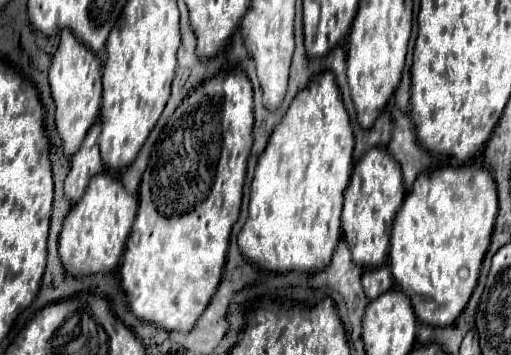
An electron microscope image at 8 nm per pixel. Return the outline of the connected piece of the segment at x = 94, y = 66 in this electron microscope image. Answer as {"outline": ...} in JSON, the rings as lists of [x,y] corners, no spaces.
{"outline":[[[65,29],[59,33],[59,47],[51,59],[49,67],[49,85],[53,93],[53,101],[57,105],[55,121],[57,121],[57,131],[63,141],[63,151],[67,157],[77,151],[81,145],[81,139],[85,139],[85,131],[91,127],[91,123],[99,115],[99,105],[101,105],[101,63],[97,55],[85,47],[73,31]]]}

